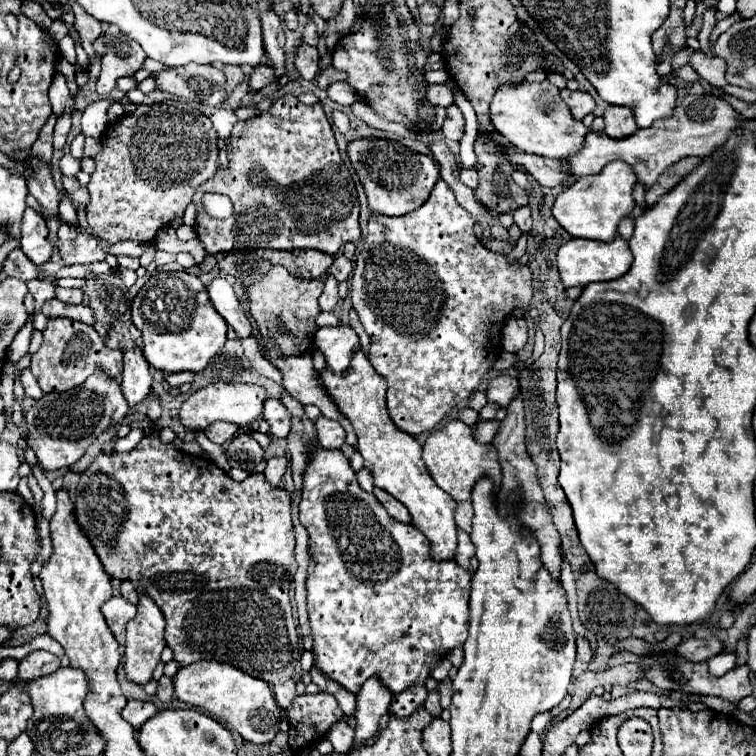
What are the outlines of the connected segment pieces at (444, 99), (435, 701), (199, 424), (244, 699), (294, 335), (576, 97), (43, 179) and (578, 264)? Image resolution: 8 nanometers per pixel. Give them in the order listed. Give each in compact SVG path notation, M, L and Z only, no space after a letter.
M429 85L427 87L427 101L431 105L449 107L453 103L453 95L449 93L449 89L445 85Z
M433 691L433 693L429 693L429 697L427 697L427 701L425 701L425 705L423 705L433 717L439 717L441 715L441 705L439 705L439 693L437 691Z
M213 383L201 387L199 391L191 393L181 409L179 419L189 429L207 429L215 421L229 421L239 427L251 425L263 417L263 403L267 399L267 391L261 385L241 385L241 383Z
M197 661L189 667L181 667L173 679L175 695L195 707L217 717L223 723L229 723L245 741L255 745L267 745L279 731L281 707L275 701L273 691L261 679L255 679L239 669L217 663L217 661Z
M273 267L263 279L247 287L245 297L249 303L249 313L255 319L255 325L261 333L261 349L267 353L269 343L277 345L283 357L303 355L313 347L313 333L317 331L317 315L321 313L319 297L323 293L323 281L297 279L289 275L283 267Z
M563 89L561 91L561 99L569 105L573 117L579 119L579 121L587 113L595 111L595 101L593 101L593 97L587 91L569 91L569 89Z
M29 157L25 163L33 167L33 177L27 179L27 187L29 187L29 193L39 201L43 217L45 219L59 217L59 191L53 185L51 169L45 163Z
M619 235L609 243L593 239L569 239L559 247L557 267L565 287L587 287L595 281L611 281L625 275L631 267L631 251L627 241L623 241Z

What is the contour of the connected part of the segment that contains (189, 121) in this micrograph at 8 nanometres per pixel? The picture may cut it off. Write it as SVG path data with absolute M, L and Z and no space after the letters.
M165 99L161 103L143 103L133 113L123 115L119 121L109 125L105 137L101 139L101 151L95 155L97 167L87 185L91 203L85 209L91 231L109 243L125 239L151 243L159 229L183 215L195 189L215 175L217 151L217 133L213 123L193 103Z

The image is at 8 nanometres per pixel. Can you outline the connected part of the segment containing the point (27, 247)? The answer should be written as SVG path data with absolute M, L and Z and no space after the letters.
M25 209L21 223L21 251L35 263L41 265L51 259L53 245L49 241L49 229L45 219L35 209Z

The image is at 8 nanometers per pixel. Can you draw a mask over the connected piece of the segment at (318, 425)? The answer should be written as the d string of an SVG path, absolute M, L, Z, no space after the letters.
M321 415L315 421L315 429L317 429L319 443L325 445L327 449L339 449L345 443L345 429L337 421L331 421Z

